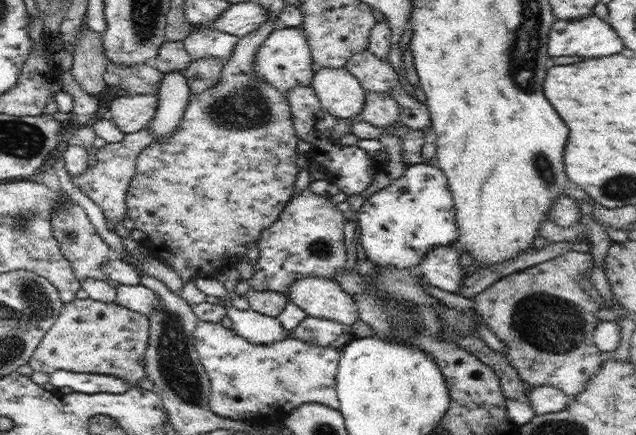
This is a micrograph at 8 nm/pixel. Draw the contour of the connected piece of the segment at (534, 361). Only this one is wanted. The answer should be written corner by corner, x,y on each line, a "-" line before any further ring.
571,251
541,262
519,272
508,274
494,282
473,298
474,310
503,341
506,357
517,371
521,380
531,388
549,385
574,398
587,385
587,381
601,368
601,350
594,345
593,333
600,321
597,312
601,308
593,297
582,287
580,280
591,273
593,256
589,252

